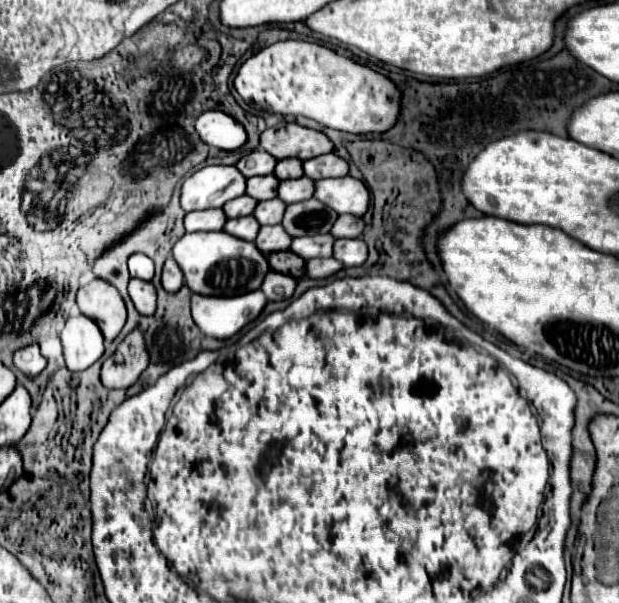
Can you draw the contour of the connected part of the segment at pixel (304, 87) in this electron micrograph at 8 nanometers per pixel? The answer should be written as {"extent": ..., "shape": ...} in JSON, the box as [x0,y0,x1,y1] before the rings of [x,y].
{"extent":[234,40,402,134],"shape":[[[282,40],[260,50],[240,66],[234,88],[258,112],[306,116],[350,134],[384,134],[400,116],[402,94],[388,76],[306,40]]]}

